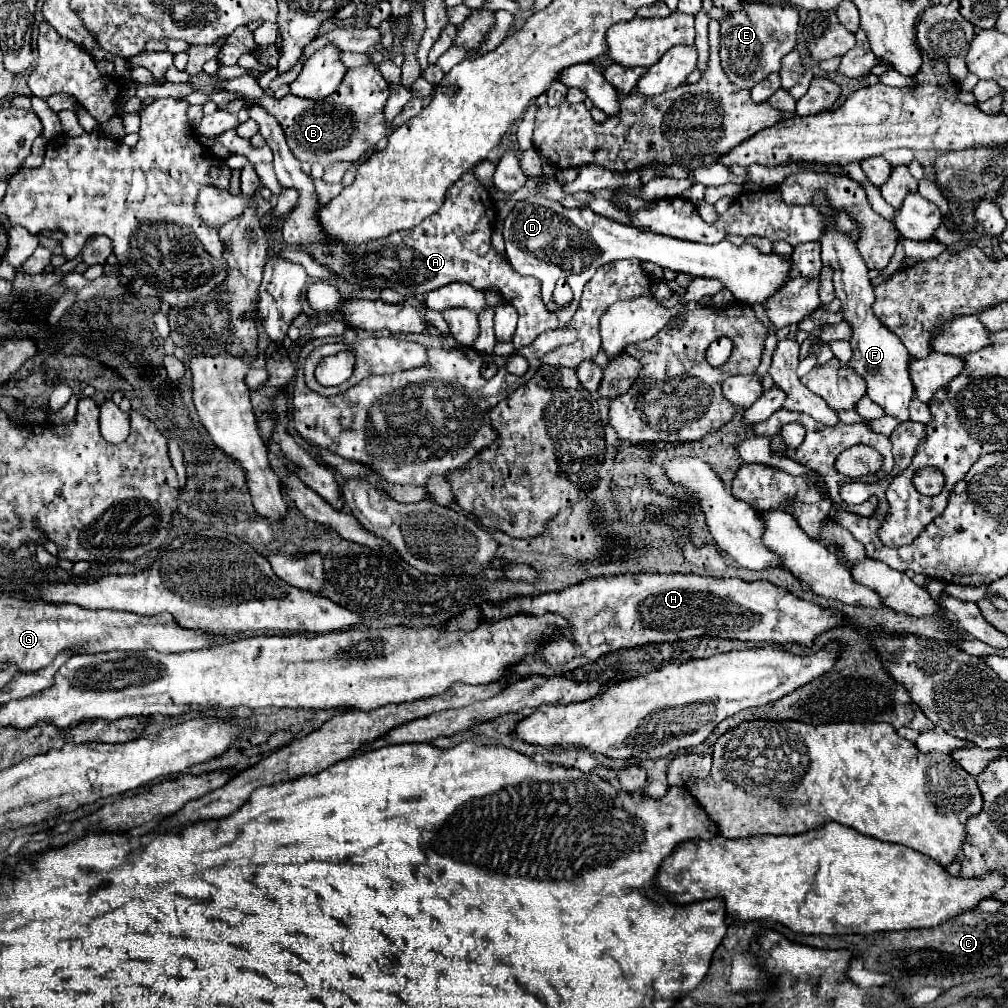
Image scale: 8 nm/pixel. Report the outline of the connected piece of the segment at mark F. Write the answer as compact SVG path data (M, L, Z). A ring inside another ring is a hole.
M829 226L821 238L821 258L823 264L829 264L835 270L835 296L841 300L841 310L845 314L845 320L851 324L853 334L851 334L851 350L853 356L849 360L849 366L867 382L867 396L877 402L887 416L899 420L899 422L907 422L909 420L909 404L915 396L915 386L913 380L909 376L909 364L911 364L911 354L907 352L907 348L903 346L903 342L899 342L899 338L879 322L879 318L875 318L871 304L875 300L873 296L873 286L869 282L867 276L867 266L861 258L861 254L857 252L855 242L835 230L833 226Z

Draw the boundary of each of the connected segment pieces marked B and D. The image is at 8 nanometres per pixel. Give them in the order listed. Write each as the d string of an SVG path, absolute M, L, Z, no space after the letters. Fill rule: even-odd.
M373 62L349 68L343 82L339 84L339 90L331 94L331 98L323 98L319 102L295 98L293 94L287 94L281 100L271 98L249 74L221 82L217 88L239 92L245 98L259 98L263 108L275 114L275 118L283 126L283 132L287 134L287 144L291 146L293 156L301 162L319 162L327 166L335 160L359 160L367 148L375 146L385 136L387 120L383 116L383 108L389 96L389 84Z
M543 196L533 202L517 202L509 216L503 220L505 252L511 266L519 274L529 274L543 284L543 302L549 310L557 312L563 322L569 322L577 310L585 282L597 272L599 266L621 258L637 258L659 264L663 268L685 272L693 276L717 278L733 292L735 298L747 302L765 302L789 276L791 262L777 254L761 254L751 244L733 246L729 240L719 244L695 244L655 232L641 232L639 228L619 224L605 216L595 214L591 208L565 208L557 200L547 200ZM559 278L565 278L573 290L575 308L557 308L553 302L553 290Z

